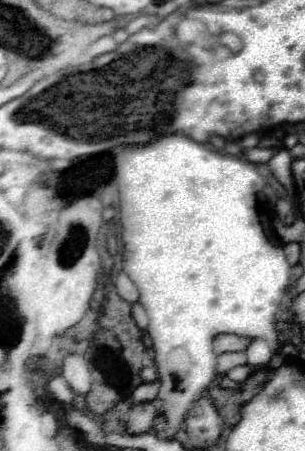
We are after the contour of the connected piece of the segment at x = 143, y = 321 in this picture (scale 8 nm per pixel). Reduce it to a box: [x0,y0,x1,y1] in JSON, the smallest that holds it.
[131,302,147,330]

